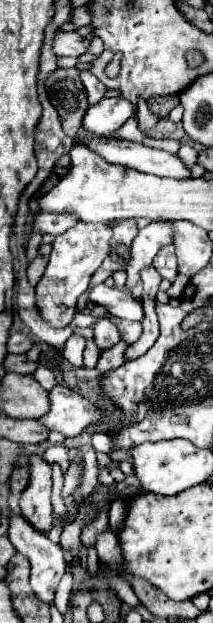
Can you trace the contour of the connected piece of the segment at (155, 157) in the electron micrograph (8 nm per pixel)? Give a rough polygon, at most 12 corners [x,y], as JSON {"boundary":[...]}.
{"boundary":[[89,138],[111,164],[155,176],[191,178],[181,158],[129,140]]}

